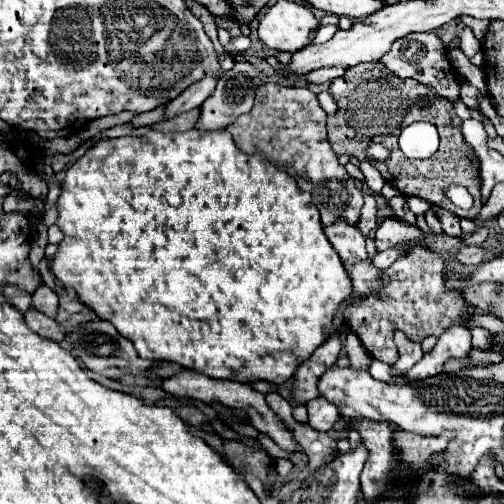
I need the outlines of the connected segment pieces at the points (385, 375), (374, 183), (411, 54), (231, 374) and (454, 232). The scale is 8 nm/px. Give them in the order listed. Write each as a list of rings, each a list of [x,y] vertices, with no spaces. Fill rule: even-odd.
[[[372,359],[369,367],[370,375],[379,381],[389,383],[395,376],[391,373],[391,365],[383,363],[377,359]]]
[[[363,161],[359,165],[359,169],[361,169],[361,173],[363,173],[365,181],[367,181],[367,187],[374,193],[379,194],[383,189],[383,185],[385,185],[385,181],[383,181],[381,173],[377,171],[377,167],[373,167],[373,163],[369,163],[369,161]]]
[[[409,33],[407,37],[395,41],[391,53],[387,53],[387,57],[381,57],[381,63],[387,65],[387,69],[391,69],[391,73],[395,73],[397,77],[411,77],[423,85],[429,85],[435,89],[435,95],[441,99],[449,99],[455,101],[459,95],[459,85],[455,81],[455,73],[453,73],[453,65],[447,57],[445,45],[439,39],[437,33]]]
[[[149,129],[143,137],[99,141],[67,169],[63,191],[57,201],[57,211],[57,227],[65,233],[65,239],[61,241],[59,251],[51,261],[51,271],[63,283],[63,287],[75,289],[83,305],[93,309],[99,319],[113,323],[123,337],[131,339],[139,357],[153,361],[173,361],[185,369],[203,373],[213,379],[229,379],[239,383],[285,383],[295,375],[297,367],[307,361],[313,351],[329,337],[341,303],[353,295],[351,279],[323,233],[319,211],[311,199],[311,193],[303,193],[299,187],[295,187],[291,177],[285,177],[281,169],[265,161],[261,155],[241,153],[225,129],[189,129],[185,133],[161,133],[157,129]]]
[[[439,209],[439,221],[441,221],[441,225],[443,225],[443,231],[445,231],[449,237],[461,237],[461,235],[463,235],[457,215],[453,215],[451,211]]]

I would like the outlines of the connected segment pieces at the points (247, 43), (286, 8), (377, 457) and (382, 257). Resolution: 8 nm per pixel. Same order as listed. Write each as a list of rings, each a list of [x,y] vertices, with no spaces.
[[[239,37],[239,39],[231,39],[231,45],[229,45],[229,49],[227,49],[227,55],[229,57],[235,57],[237,53],[243,53],[243,51],[247,51],[251,47],[251,39],[247,39],[247,37]]]
[[[279,1],[259,21],[259,39],[275,51],[295,53],[305,49],[317,35],[317,19],[299,1]]]
[[[371,419],[353,421],[345,429],[351,429],[351,427],[359,431],[365,449],[369,451],[369,459],[365,461],[365,467],[361,473],[361,491],[365,493],[367,503],[373,503],[375,497],[379,497],[389,487],[387,485],[389,471],[397,467],[397,461],[393,455],[395,427],[387,421],[377,423]]]
[[[395,247],[395,249],[387,249],[387,251],[379,251],[379,253],[375,253],[375,257],[373,257],[373,265],[383,271],[383,269],[389,267],[397,257],[399,257],[399,249],[397,249],[397,247]]]

